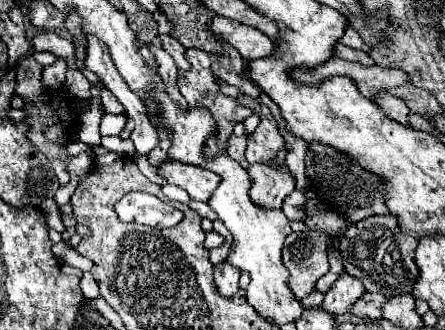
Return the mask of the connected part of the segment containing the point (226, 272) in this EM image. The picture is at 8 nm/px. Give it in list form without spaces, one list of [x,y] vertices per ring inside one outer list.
[[[223,261],[219,265],[213,265],[213,275],[215,275],[215,285],[221,295],[231,297],[239,291],[239,285],[237,285],[239,277],[241,277],[239,269],[235,269]]]

